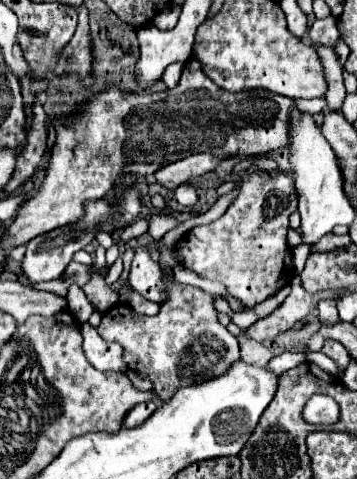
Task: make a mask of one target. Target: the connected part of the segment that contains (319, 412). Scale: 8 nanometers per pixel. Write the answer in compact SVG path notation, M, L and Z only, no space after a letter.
M316 394L304 406L304 420L312 424L334 424L338 420L338 404L330 396Z

